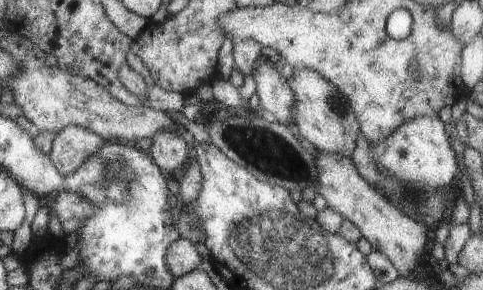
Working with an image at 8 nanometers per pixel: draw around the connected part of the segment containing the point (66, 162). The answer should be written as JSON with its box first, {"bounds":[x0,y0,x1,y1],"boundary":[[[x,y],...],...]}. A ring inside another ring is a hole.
{"bounds":[48,125,105,175],"boundary":[[[78,125],[65,126],[54,135],[48,158],[62,175],[73,173],[93,152],[105,143],[96,133]]]}

